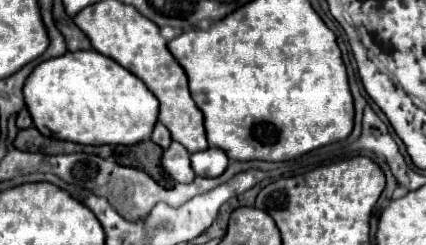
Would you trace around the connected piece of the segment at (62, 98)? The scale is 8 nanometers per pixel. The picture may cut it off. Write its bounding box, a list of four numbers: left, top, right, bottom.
[24,51,158,145]

